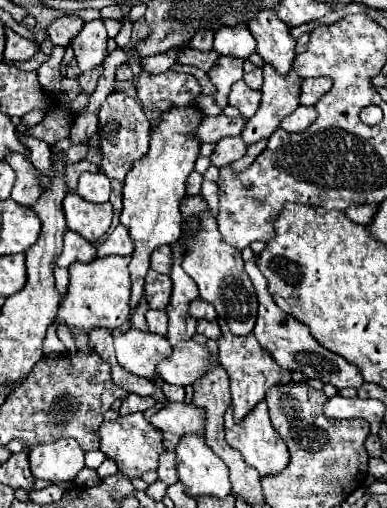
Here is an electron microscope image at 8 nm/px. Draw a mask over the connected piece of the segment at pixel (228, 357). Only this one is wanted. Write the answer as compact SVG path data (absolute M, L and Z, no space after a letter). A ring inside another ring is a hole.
M221 323L223 335L219 339L219 363L229 373L231 379L231 397L233 397L233 409L235 409L235 421L241 421L267 393L273 385L285 385L291 381L291 373L283 367L279 367L269 353L259 345L253 333L249 337L237 337L233 335L225 323Z

